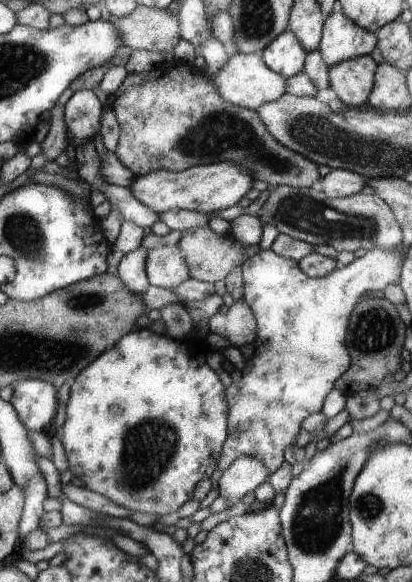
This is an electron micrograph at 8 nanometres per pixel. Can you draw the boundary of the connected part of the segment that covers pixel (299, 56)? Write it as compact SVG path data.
M288 29L278 34L278 37L274 38L269 46L266 46L260 56L270 70L289 78L304 72L308 52L297 35Z

